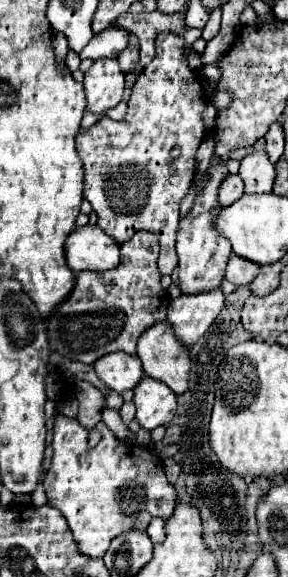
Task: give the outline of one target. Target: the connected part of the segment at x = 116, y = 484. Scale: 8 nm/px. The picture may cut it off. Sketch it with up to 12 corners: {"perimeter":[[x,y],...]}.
{"perimeter":[[55,415],[47,505],[79,551],[171,517],[161,459]]}

